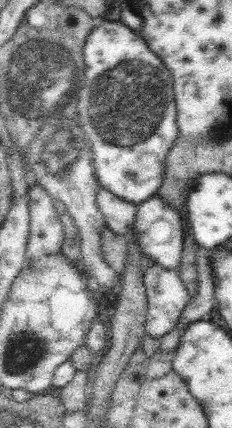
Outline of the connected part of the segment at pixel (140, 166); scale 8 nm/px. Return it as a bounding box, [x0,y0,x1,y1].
[77,20,179,236]

